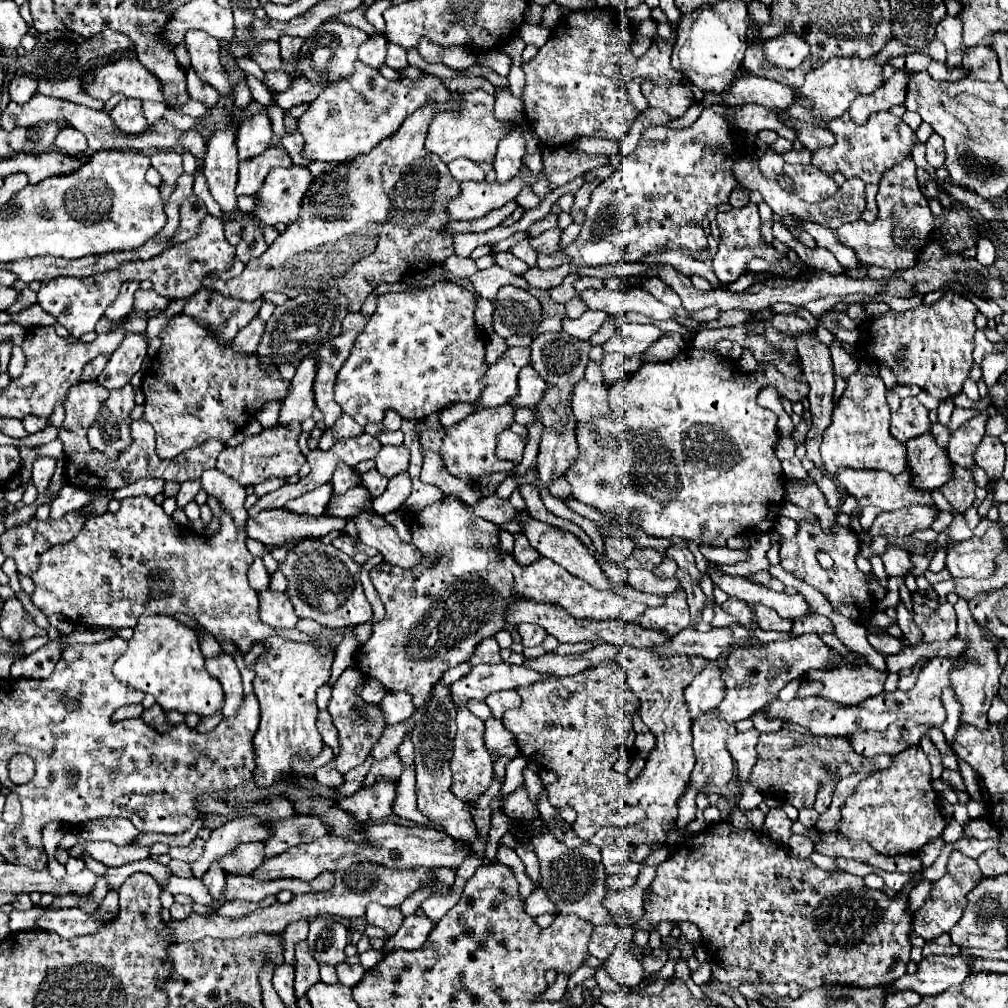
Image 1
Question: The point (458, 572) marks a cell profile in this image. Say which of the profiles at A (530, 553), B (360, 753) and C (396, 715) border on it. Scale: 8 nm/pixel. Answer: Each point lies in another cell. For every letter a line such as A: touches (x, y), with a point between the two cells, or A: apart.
A: touches (524, 565)
B: touches (359, 670)
C: touches (407, 693)

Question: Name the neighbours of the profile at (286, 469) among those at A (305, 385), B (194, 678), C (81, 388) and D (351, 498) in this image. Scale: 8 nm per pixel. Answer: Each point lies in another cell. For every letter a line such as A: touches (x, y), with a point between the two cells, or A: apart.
A: touches (289, 423)
B: apart
C: touches (218, 455)
D: apart

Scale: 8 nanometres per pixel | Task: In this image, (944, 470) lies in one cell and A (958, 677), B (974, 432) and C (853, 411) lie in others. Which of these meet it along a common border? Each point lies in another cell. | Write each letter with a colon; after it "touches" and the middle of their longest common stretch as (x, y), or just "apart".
A: apart
B: touches (948, 455)
C: touches (906, 456)

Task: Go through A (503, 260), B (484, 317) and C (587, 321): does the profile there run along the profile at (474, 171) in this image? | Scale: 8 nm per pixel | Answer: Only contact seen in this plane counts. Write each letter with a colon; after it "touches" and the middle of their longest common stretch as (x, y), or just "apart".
A: apart
B: apart
C: apart

